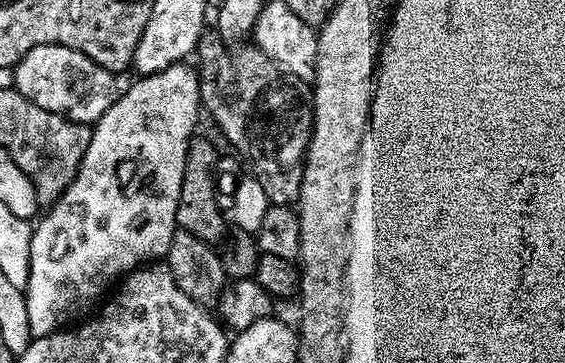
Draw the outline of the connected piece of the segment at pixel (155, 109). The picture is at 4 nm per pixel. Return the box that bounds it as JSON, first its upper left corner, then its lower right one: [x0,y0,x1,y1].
[24,62,203,338]

